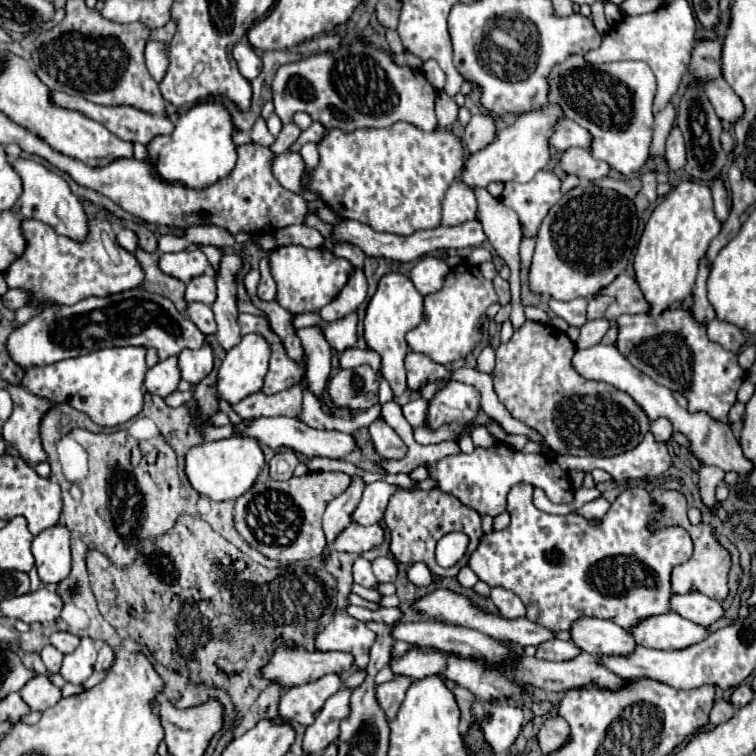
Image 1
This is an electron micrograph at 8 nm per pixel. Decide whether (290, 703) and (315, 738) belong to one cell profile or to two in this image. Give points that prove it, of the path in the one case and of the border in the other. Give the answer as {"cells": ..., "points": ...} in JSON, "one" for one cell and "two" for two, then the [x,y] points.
{"cells":"two","points":[[307,726],[312,725],[318,713],[326,704],[326,701],[340,690]]}

